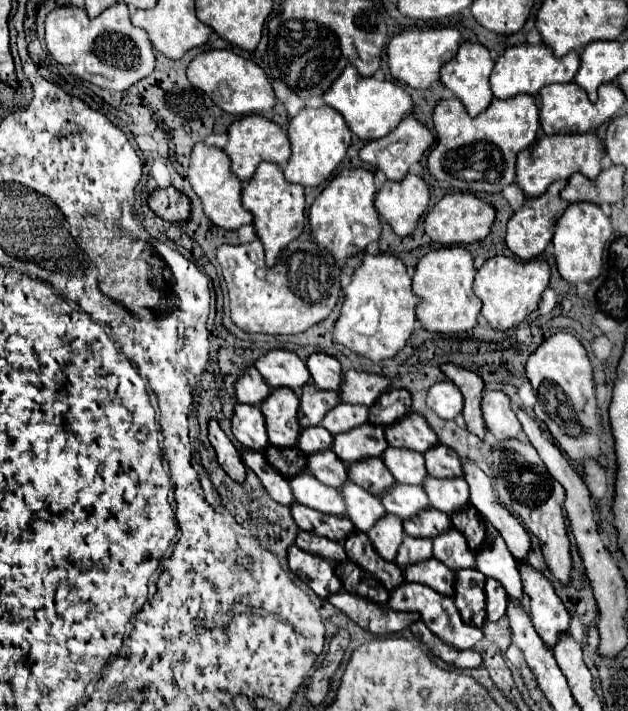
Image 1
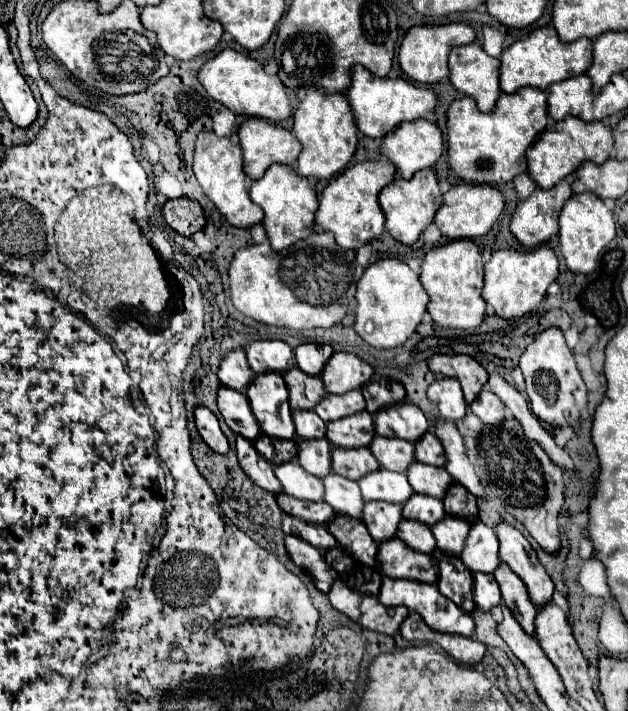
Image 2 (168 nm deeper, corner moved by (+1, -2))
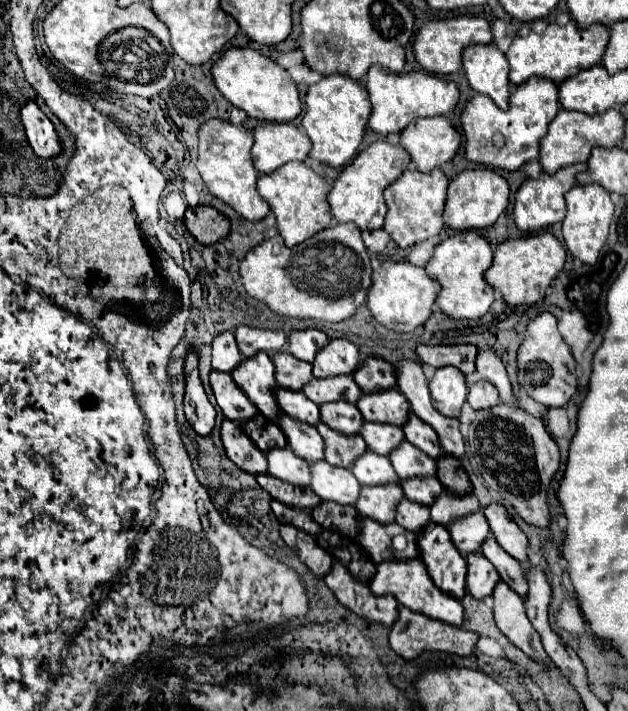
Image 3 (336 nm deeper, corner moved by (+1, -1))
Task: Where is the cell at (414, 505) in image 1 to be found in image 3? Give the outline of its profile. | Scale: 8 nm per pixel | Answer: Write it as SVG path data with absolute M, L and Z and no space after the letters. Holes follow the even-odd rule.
M366 451L360 459L356 459L356 463L350 469L360 485L376 487L376 485L388 485L388 483L402 483L390 459L384 455L376 455L372 451Z

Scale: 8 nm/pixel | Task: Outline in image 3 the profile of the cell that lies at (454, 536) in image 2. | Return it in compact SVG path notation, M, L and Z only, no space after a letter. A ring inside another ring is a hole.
M444 491L440 499L430 507L430 521L436 525L442 525L450 529L450 525L456 519L462 519L464 515L476 513L480 509L478 501L474 495L464 495L464 497L452 497L452 493Z

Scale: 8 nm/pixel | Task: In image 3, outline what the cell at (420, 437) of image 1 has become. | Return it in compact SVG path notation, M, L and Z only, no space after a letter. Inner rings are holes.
M398 389L362 395L356 407L362 411L364 419L372 423L390 423L404 427L410 417L410 403Z

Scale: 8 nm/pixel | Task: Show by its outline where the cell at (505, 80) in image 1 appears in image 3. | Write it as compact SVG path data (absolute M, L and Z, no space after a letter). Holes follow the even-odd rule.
M574 21L566 23L564 27L552 23L544 29L544 33L530 31L526 37L516 37L510 45L510 49L504 53L510 63L510 83L522 85L530 77L544 77L560 85L564 79L598 65L604 53L604 47L608 43L608 27L604 25L590 25L584 31L578 31Z

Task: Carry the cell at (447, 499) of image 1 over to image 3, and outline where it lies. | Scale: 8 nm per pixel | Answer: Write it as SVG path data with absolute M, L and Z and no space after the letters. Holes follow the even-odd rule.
M408 441L400 445L396 451L392 451L390 463L398 477L412 479L412 477L434 477L436 475L436 461L430 459L426 453L410 445Z

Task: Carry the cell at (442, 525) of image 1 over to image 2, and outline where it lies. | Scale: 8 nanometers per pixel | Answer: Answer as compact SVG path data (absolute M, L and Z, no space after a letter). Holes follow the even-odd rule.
M414 492L408 498L408 504L404 504L404 516L412 518L412 520L420 520L428 526L436 524L438 520L444 518L444 504L442 500L436 500L432 496L422 496L418 492Z

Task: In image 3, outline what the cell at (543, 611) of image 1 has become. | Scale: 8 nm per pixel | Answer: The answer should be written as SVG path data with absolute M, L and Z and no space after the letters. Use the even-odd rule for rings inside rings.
M490 503L484 509L484 515L490 523L490 529L498 541L498 545L512 555L516 561L520 561L524 567L528 567L530 557L528 557L528 539L520 531L520 527L514 523L514 519L508 515L506 507L500 503Z

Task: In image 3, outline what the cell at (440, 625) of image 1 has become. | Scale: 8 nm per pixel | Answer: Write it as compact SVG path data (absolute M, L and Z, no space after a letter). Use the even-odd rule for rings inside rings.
M414 559L412 563L380 563L374 579L370 581L370 589L376 595L394 595L400 605L404 605L412 611L420 611L420 613L428 615L430 619L440 619L454 627L460 627L464 621L462 603L452 599L448 593L438 591L438 587L432 583L430 575L426 573L426 567L420 559Z

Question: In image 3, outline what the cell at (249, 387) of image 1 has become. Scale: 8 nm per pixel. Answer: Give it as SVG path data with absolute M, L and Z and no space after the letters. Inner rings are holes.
M232 331L220 333L214 343L212 343L212 367L216 371L224 371L224 373L232 373L236 369L236 365L242 363L242 355L240 349L236 347L236 339Z

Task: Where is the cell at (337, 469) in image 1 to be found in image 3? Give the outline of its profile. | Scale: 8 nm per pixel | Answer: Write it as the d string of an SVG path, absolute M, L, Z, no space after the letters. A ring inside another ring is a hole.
M282 415L280 429L288 437L290 449L300 459L304 459L306 463L314 463L314 461L324 459L324 443L322 443L322 437L316 431L316 427L300 423L296 419L290 419L288 415Z

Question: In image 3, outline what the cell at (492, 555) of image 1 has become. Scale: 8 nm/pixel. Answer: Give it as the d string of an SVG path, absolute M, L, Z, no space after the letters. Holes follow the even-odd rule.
M476 511L476 513L452 523L450 537L452 537L456 549L460 551L460 555L464 557L464 555L478 553L484 539L492 537L492 531L488 527L488 521L484 519L484 513Z

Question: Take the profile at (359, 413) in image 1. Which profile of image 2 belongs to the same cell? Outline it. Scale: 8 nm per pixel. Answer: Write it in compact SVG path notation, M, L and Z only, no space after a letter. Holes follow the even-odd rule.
M350 390L344 394L326 394L316 406L314 412L324 420L324 422L332 422L350 414L356 414L360 410L366 408L364 396L360 390Z

